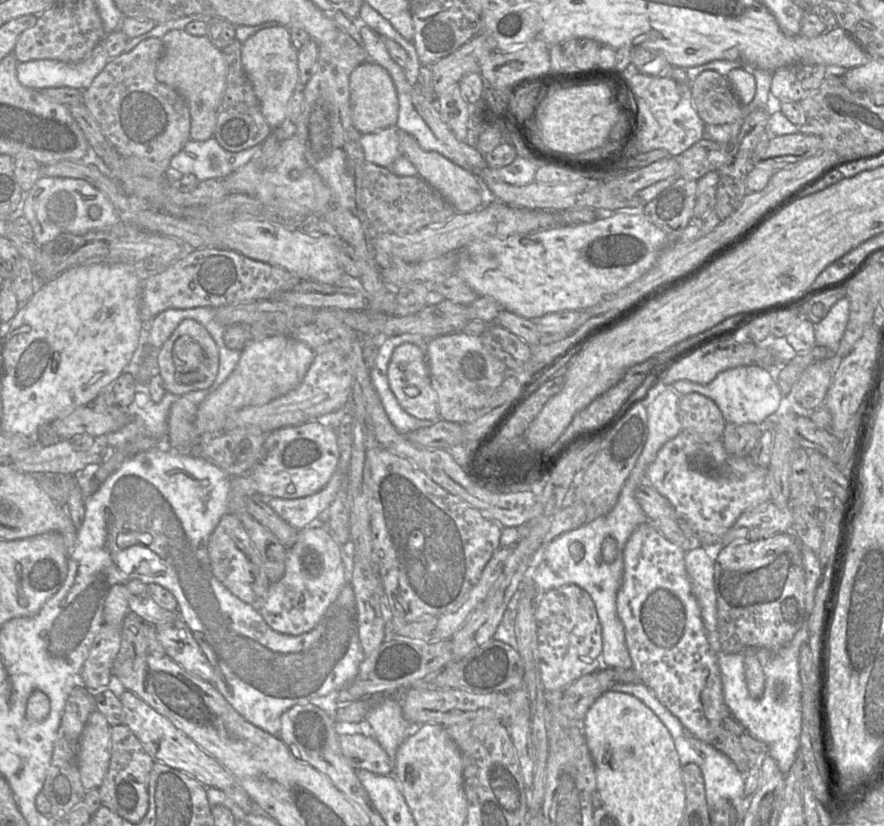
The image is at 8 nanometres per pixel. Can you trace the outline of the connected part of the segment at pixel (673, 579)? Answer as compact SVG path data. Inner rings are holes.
M651 521L639 525L625 545L623 581L617 593L616 607L617 615L624 626L632 669L639 682L649 688L696 738L728 756L745 775L752 765L739 737L724 726L724 719L731 715L731 711L724 700L717 656L705 633L700 608L692 593L685 568L684 556L685 551L667 540Z

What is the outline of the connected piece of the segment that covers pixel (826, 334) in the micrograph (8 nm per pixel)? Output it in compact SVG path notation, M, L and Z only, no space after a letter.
M845 297L838 300L828 314L814 324L816 345L827 348L838 348L849 319L849 300Z

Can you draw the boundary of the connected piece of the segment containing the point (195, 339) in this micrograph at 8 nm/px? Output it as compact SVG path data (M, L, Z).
M184 319L158 350L158 373L167 392L184 394L209 388L218 373L219 350L208 330L194 319Z

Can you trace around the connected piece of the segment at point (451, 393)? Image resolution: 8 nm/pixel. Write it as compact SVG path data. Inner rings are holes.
M463 332L429 339L426 362L432 387L438 397L439 418L459 424L472 419L489 401L502 384L508 370L500 359L485 348L480 336Z

